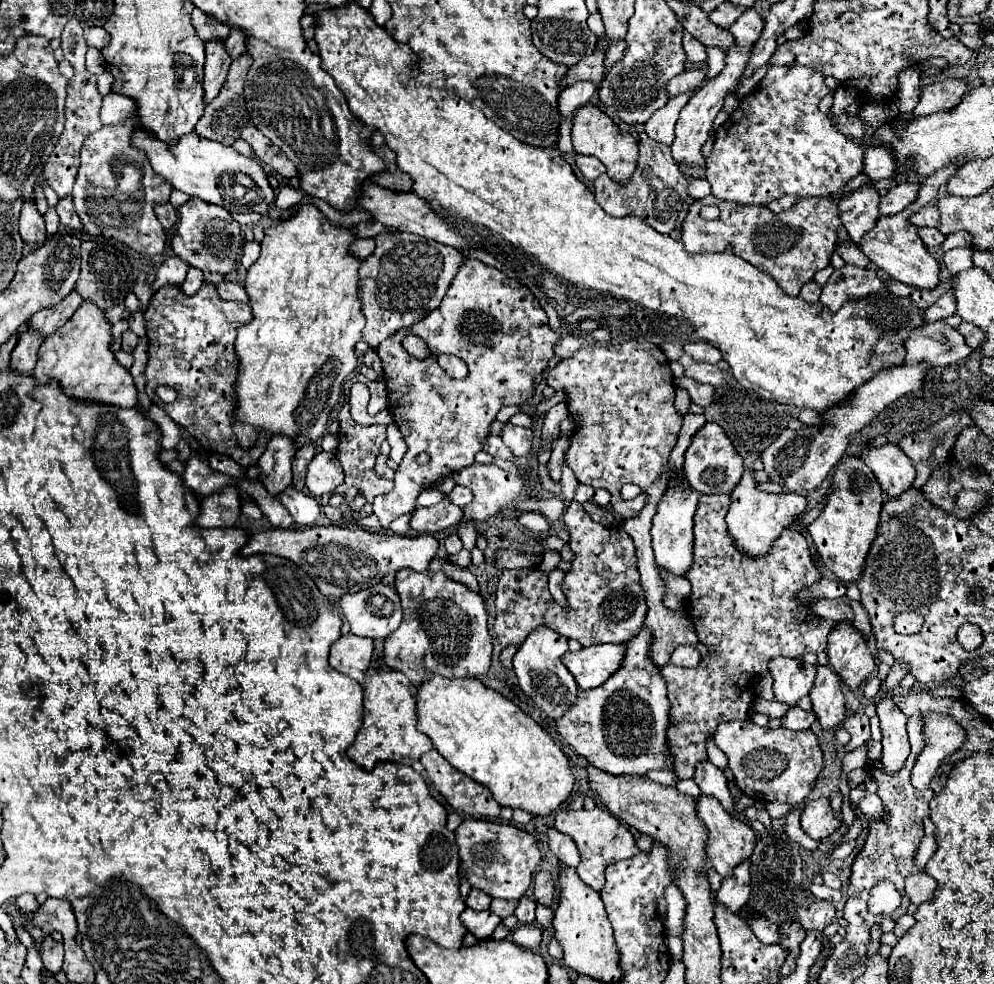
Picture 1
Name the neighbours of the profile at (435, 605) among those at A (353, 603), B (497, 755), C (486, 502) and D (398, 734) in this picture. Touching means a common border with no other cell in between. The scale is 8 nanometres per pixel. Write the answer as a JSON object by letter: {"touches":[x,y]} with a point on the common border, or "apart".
{"A":{"touches":[402,612]},"B":{"touches":[445,677]},"C":"apart","D":{"touches":[407,677]}}

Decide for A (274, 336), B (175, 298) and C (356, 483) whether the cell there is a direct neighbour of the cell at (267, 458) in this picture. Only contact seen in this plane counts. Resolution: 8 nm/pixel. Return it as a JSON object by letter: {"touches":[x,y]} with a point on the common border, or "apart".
{"A":{"touches":[288,438]},"B":{"touches":[263,451]},"C":"apart"}

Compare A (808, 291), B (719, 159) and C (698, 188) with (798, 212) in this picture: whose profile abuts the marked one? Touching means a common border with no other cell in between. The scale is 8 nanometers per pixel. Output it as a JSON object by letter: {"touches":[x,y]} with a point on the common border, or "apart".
{"A":{"touches":[804,285]},"B":{"touches":[736,201]},"C":{"touches":[701,198]}}

